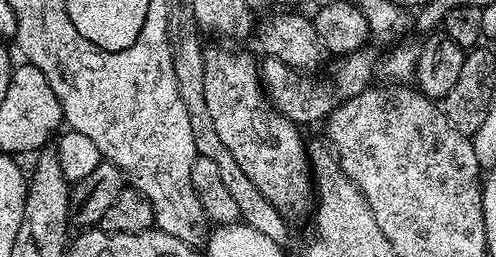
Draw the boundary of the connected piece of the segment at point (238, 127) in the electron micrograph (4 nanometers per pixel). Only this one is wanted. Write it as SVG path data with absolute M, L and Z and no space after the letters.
M212 47L204 50L206 67L206 105L218 139L226 143L230 155L246 171L246 179L274 203L285 218L292 219L296 209L311 210L314 182L310 172L310 149L304 146L301 126L276 112L260 83L257 58L248 53L223 53Z

